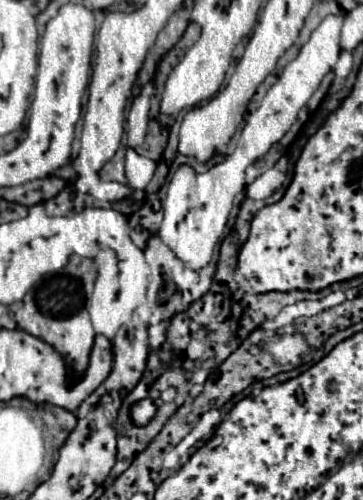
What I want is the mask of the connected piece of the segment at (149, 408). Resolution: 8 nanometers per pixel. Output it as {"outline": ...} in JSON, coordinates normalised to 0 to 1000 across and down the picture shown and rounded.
{"outline":[[[416,796],[372,804],[361,816],[361,840],[372,852],[405,852],[427,836],[427,828],[433,828],[433,812],[427,800]]]}

